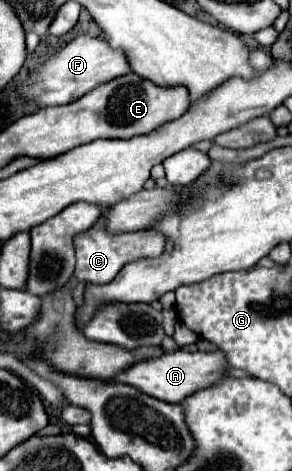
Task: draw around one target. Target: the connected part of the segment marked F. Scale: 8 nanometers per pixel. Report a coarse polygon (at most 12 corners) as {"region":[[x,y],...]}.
{"region":[[76,36],[20,94],[40,108],[70,104],[130,74],[124,50]]}

